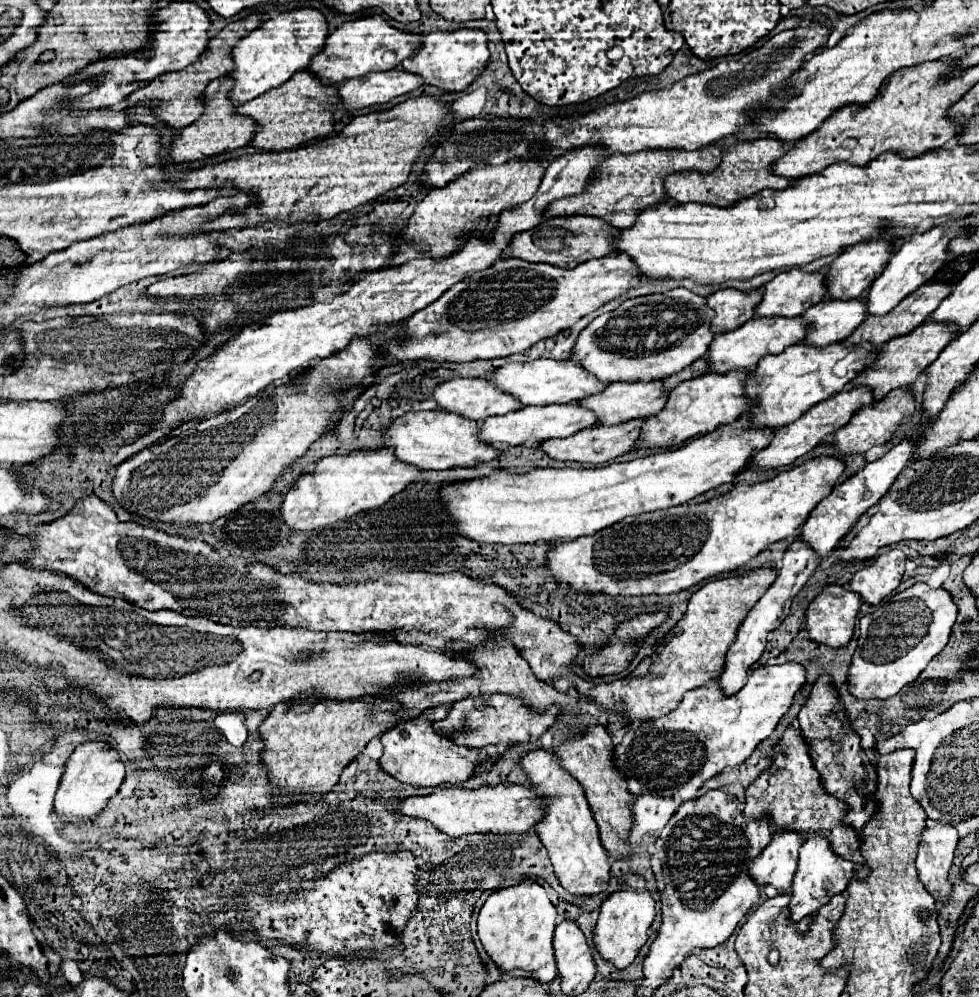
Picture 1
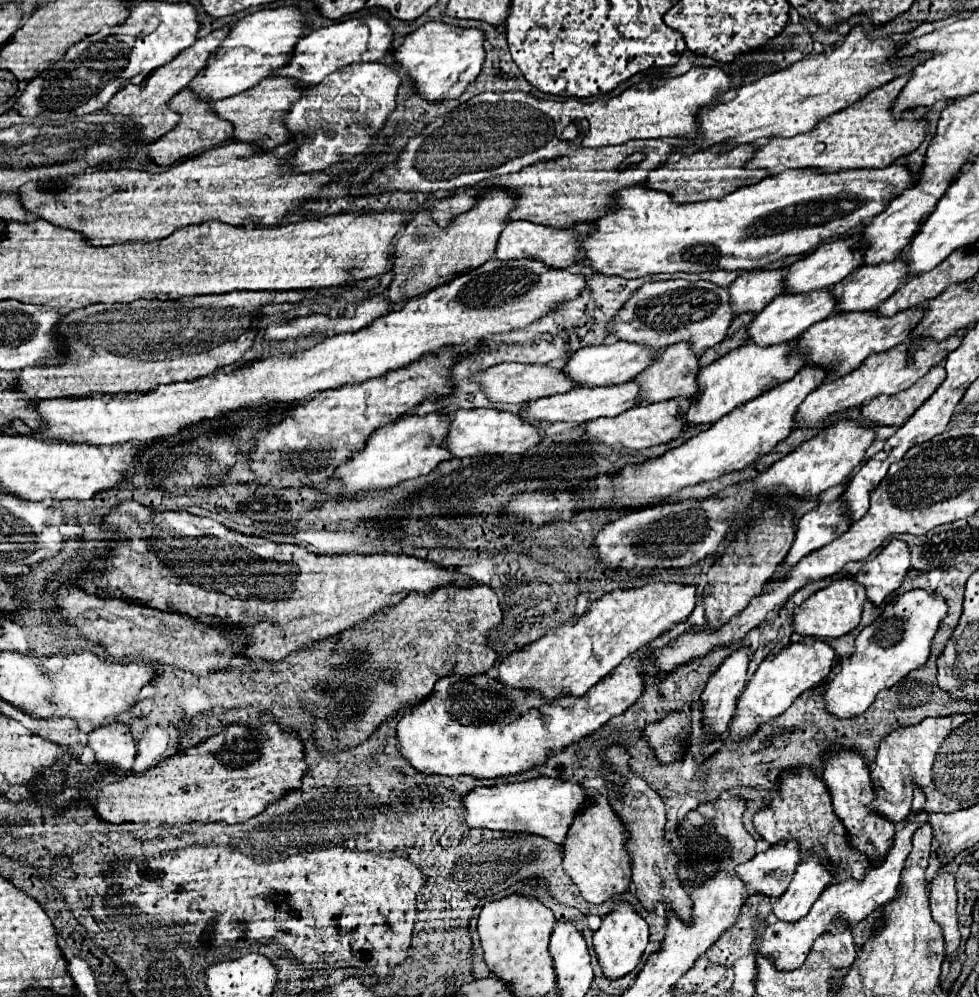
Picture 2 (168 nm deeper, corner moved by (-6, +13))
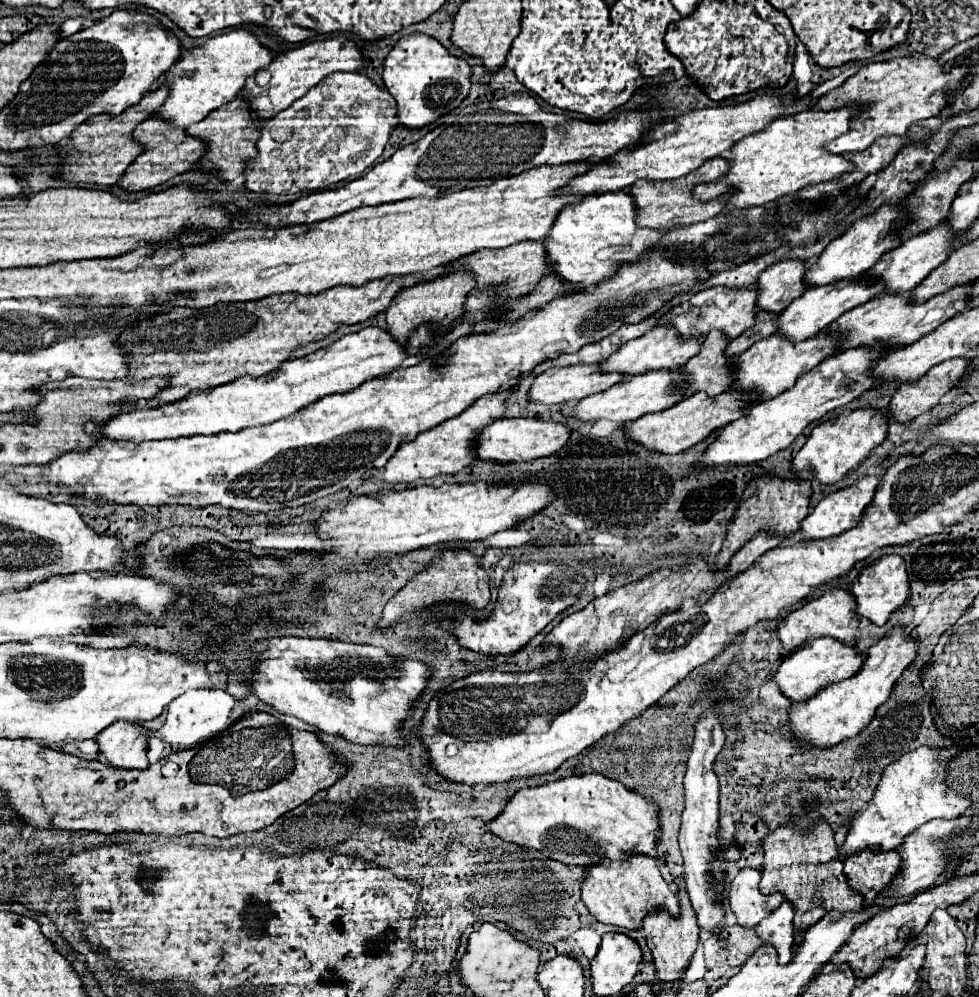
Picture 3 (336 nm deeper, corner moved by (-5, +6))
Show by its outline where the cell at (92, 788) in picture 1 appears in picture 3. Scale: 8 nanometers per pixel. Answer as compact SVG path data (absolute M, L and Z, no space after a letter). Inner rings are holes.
M117 721L113 727L107 727L97 735L99 753L107 759L109 765L119 769L147 769L147 747L145 747L145 729L133 723Z

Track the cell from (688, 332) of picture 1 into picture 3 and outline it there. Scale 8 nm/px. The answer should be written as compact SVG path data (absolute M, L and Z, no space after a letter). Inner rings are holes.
M709 287L695 293L689 301L671 307L659 321L659 325L673 325L681 339L701 339L709 331L723 331L727 339L739 337L745 329L753 325L755 317L755 299L753 289L729 289L729 287Z

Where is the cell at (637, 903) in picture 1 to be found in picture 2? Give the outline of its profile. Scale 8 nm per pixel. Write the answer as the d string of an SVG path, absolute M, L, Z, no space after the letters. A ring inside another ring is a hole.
M616 904L616 910L602 918L600 928L594 932L594 950L602 972L608 980L618 980L630 974L640 962L648 944L648 924L638 916L638 912L630 904Z

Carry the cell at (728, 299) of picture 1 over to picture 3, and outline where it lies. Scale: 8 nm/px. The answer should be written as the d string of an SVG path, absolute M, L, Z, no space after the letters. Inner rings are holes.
M781 261L767 267L755 283L757 307L771 313L783 311L805 291L803 273L803 261Z

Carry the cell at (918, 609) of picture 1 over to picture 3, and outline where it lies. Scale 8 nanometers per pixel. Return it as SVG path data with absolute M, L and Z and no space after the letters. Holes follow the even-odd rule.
M895 625L885 637L881 637L873 647L869 647L863 667L853 677L827 685L809 701L791 705L789 721L793 733L807 745L811 743L815 747L831 747L841 743L843 739L855 737L863 727L869 725L877 707L889 699L895 681L915 661L915 657L917 657L917 639L909 635L905 627Z

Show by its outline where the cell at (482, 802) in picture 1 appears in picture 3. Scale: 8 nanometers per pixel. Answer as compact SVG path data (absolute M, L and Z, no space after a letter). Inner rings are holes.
M597 773L565 777L561 781L545 783L541 787L523 787L507 801L507 807L495 819L485 823L485 829L501 837L503 841L547 851L551 859L559 859L565 865L589 867L597 863L601 857L609 857L611 861L617 861L633 853L645 853L649 857L657 857L659 821L657 821L655 803L641 799L637 793L623 787L621 783Z

